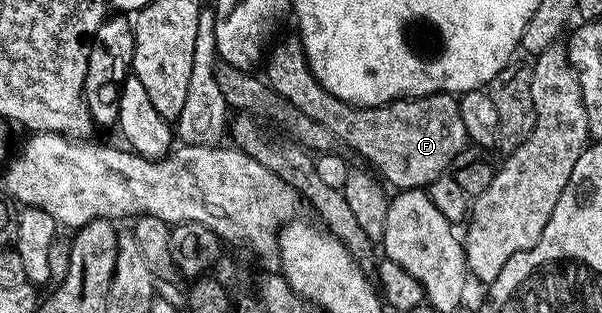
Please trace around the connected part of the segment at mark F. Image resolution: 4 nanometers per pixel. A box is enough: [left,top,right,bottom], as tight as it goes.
[266,38,470,189]

